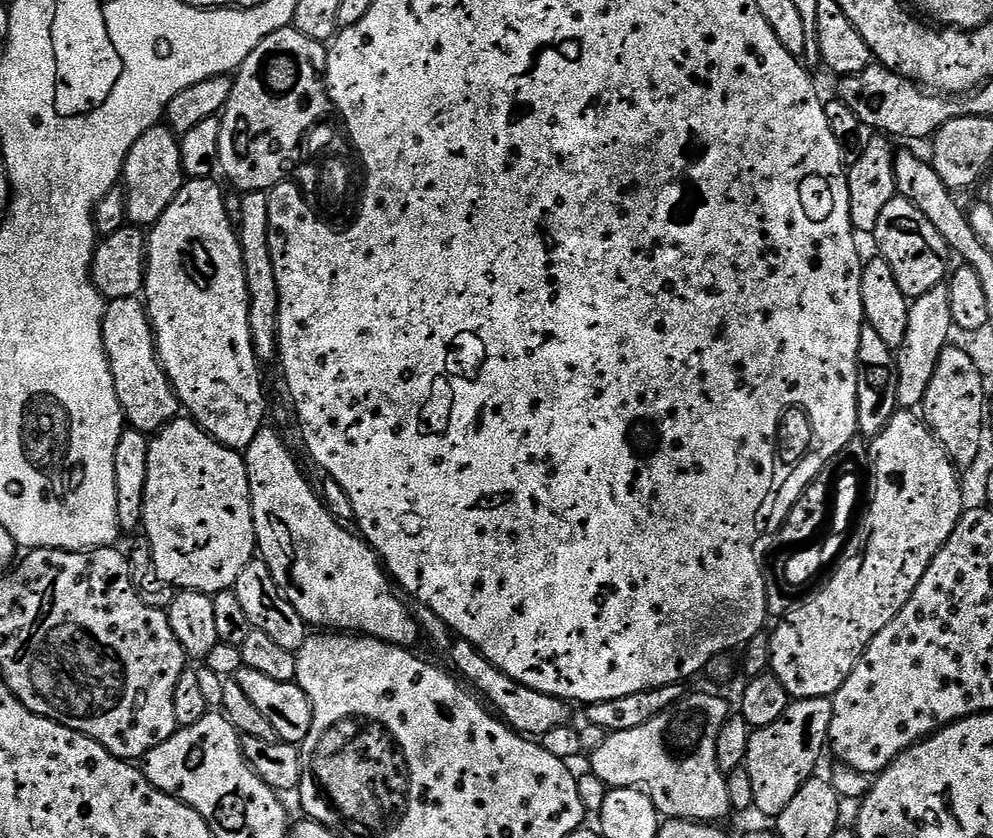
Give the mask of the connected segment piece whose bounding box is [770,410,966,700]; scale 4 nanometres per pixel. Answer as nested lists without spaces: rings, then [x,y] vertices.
[[[897,410],[890,418],[888,425],[870,440],[868,446],[868,456],[872,459],[872,501],[866,504],[866,511],[859,517],[858,523],[855,525],[854,535],[851,537],[851,540],[853,539],[852,545],[848,548],[848,557],[837,566],[836,573],[833,576],[831,573],[827,577],[826,583],[819,591],[809,596],[807,600],[797,604],[791,612],[786,613],[779,623],[777,623],[780,625],[770,632],[770,671],[782,682],[782,686],[786,686],[789,697],[798,700],[831,698],[840,689],[842,682],[846,682],[846,678],[850,678],[854,666],[862,658],[862,654],[868,649],[870,642],[878,634],[878,630],[882,630],[899,614],[902,606],[906,606],[910,594],[914,594],[918,582],[922,582],[922,574],[926,574],[926,570],[930,566],[932,559],[938,554],[938,550],[942,550],[942,546],[950,538],[950,534],[954,534],[954,526],[958,526],[960,517],[966,511],[964,492],[960,489],[961,473],[958,471],[956,465],[952,463],[952,459],[946,454],[942,442],[938,442],[938,438],[928,429],[927,424],[924,423],[923,419],[915,411]]]

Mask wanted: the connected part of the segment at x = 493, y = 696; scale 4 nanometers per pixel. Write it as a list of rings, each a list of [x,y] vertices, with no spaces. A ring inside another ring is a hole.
[[[453,639],[450,657],[452,657],[452,664],[457,668],[455,671],[462,677],[463,683],[475,689],[495,709],[499,719],[503,720],[513,732],[519,732],[521,736],[529,738],[542,738],[546,734],[550,734],[550,730],[558,730],[558,726],[571,721],[572,712],[568,709],[571,708],[569,701],[559,700],[557,696],[550,694],[542,694],[538,690],[510,678],[510,674],[498,670],[498,666],[494,666],[494,662],[487,660],[469,640]]]

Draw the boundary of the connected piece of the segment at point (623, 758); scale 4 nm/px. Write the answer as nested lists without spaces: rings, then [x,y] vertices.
[[[696,692],[685,695],[675,708],[650,718],[635,730],[622,730],[603,737],[604,741],[592,752],[591,775],[602,778],[609,789],[643,788],[661,817],[674,820],[699,820],[720,822],[727,812],[733,811],[728,793],[726,774],[718,766],[718,736],[726,726],[730,715],[728,704],[712,692]]]

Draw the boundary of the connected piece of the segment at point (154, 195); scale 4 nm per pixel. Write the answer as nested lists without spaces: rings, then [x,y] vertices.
[[[164,124],[146,130],[146,134],[142,134],[138,142],[134,142],[124,163],[122,184],[128,194],[129,221],[136,226],[155,224],[158,218],[162,218],[166,206],[174,202],[178,190],[184,183],[186,183],[186,177],[177,133]]]

